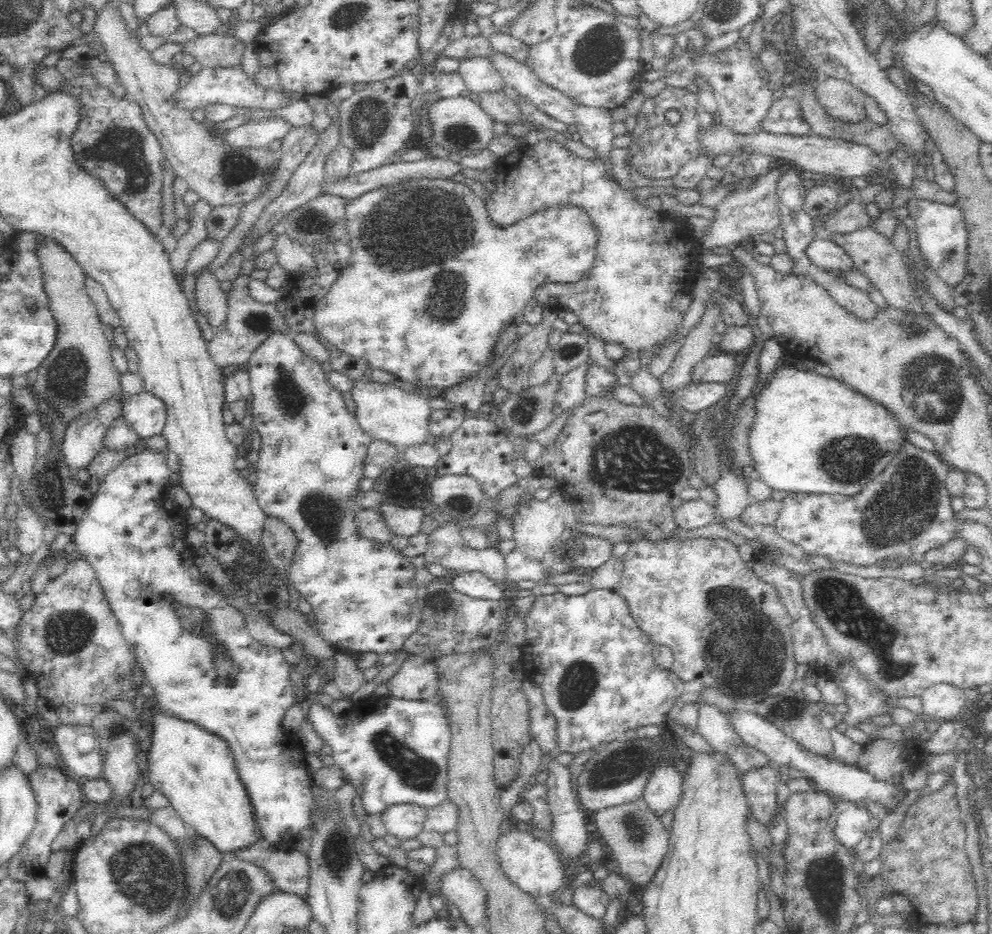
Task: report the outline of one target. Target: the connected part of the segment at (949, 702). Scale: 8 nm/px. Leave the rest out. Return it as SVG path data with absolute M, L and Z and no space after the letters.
M948 681L929 686L919 698L922 712L929 717L934 717L936 723L957 717L967 704L964 689Z

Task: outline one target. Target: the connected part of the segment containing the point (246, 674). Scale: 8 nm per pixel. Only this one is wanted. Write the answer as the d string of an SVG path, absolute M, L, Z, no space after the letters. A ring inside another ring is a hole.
M146 446L138 447L130 452L122 462L113 469L110 469L105 477L99 481L98 490L92 495L88 506L79 520L77 529L72 535L72 544L74 550L82 554L83 559L87 560L92 568L95 570L98 583L102 586L106 600L112 609L114 615L118 617L118 621L122 625L122 634L125 639L134 647L135 660L140 663L140 667L146 673L146 680L154 691L154 696L161 712L173 715L176 718L188 722L193 722L200 728L225 739L228 750L233 752L235 758L235 765L240 776L241 782L246 786L247 792L254 804L259 828L265 834L264 847L278 846L280 840L284 842L292 842L292 838L298 836L302 829L310 826L310 810L313 797L313 780L312 776L306 769L306 760L302 762L294 762L296 754L290 752L294 750L294 742L292 740L285 740L284 726L282 720L285 712L298 701L305 701L294 694L294 686L290 681L290 665L280 648L261 645L250 635L248 629L245 628L244 614L238 611L238 608L230 606L228 602L219 595L214 588L210 586L208 581L202 579L197 566L194 562L190 562L194 558L194 552L188 548L184 542L185 535L185 517L184 512L179 510L177 505L172 502L173 494L171 492L172 480L170 480L170 466L168 466L168 458L166 458L167 451L155 451Z

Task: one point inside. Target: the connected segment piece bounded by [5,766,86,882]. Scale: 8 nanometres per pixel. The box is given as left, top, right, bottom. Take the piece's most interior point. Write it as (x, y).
(59, 795)

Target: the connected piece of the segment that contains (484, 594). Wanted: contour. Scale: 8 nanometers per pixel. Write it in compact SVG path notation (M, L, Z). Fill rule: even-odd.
M478 570L459 572L450 581L450 587L468 596L503 601L504 592L497 582Z

